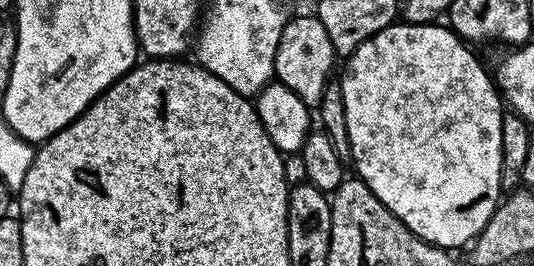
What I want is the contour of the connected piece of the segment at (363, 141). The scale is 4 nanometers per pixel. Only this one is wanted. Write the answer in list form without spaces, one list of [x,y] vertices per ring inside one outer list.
[[[394,22],[352,52],[344,61],[345,73],[339,76],[356,175],[416,236],[446,250],[464,249],[476,240],[503,199],[503,100],[494,77],[485,73],[469,48],[472,47],[444,23]]]

